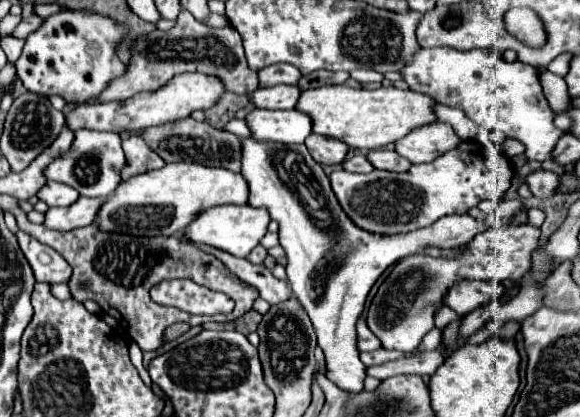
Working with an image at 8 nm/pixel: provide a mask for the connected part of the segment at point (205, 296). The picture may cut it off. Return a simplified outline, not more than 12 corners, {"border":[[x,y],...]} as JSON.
{"border":[[188,279],[162,281],[150,289],[158,305],[192,315],[234,309],[228,295]]}

